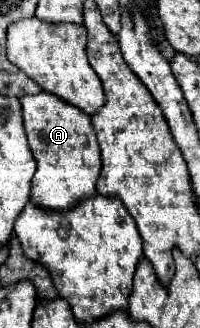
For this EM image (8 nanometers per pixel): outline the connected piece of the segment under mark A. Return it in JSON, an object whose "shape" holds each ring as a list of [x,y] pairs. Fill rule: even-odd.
{"shape":[[[47,92],[19,98],[19,102],[29,148],[37,162],[31,202],[49,210],[67,210],[73,204],[95,196],[95,182],[101,172],[101,154],[91,118],[77,106],[71,106],[69,102],[63,102],[61,98],[55,98],[55,94]]]}

